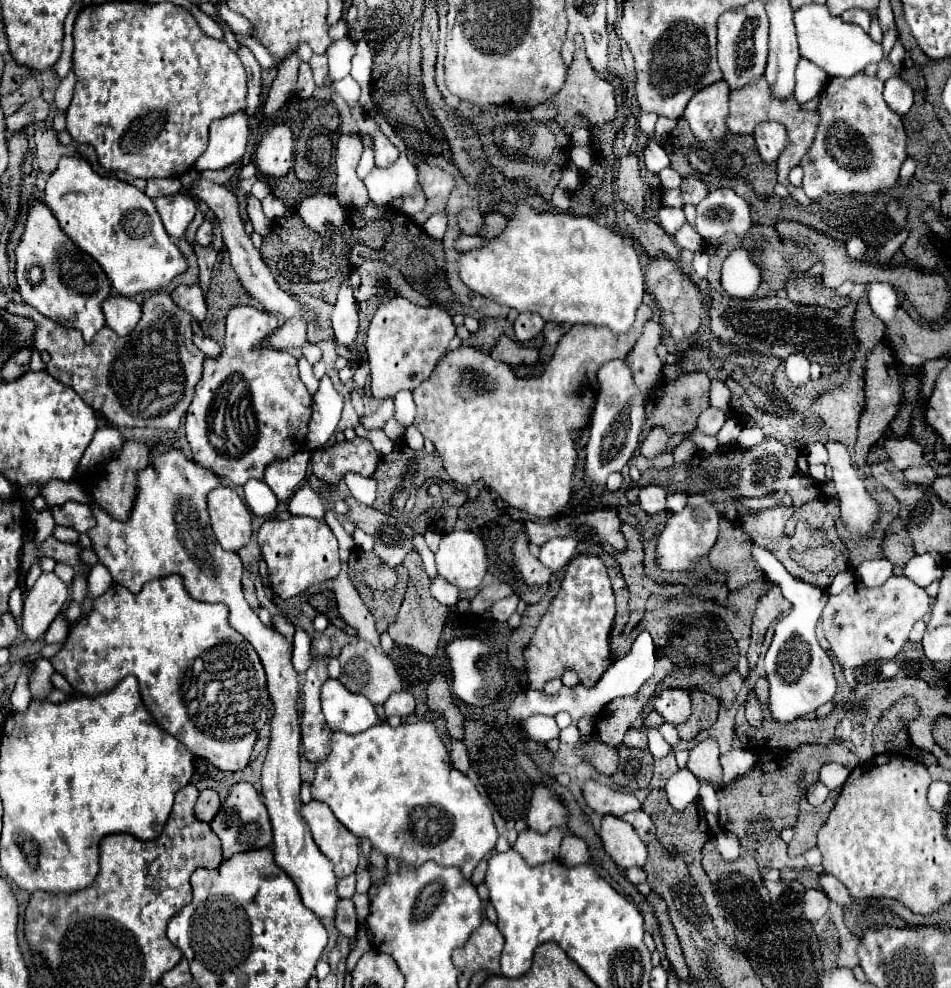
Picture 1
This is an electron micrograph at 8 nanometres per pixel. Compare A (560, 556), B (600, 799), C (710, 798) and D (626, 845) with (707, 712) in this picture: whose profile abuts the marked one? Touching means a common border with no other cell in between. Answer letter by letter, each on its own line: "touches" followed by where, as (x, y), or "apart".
A: apart
B: apart
C: apart
D: apart

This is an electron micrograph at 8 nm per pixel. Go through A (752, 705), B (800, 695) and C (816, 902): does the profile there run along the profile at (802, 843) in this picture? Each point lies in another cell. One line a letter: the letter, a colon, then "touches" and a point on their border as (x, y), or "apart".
A: apart
B: apart
C: apart

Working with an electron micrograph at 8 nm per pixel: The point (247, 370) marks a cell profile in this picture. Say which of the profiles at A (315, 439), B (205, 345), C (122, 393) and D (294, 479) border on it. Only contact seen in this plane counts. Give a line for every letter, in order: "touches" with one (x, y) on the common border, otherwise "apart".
A: touches (309, 421)
B: touches (216, 357)
C: touches (195, 386)
D: touches (281, 459)

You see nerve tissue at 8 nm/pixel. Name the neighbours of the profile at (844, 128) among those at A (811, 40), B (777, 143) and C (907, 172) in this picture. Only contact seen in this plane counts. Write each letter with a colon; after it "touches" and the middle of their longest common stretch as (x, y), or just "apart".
A: touches (845, 77)
B: apart
C: touches (900, 168)

